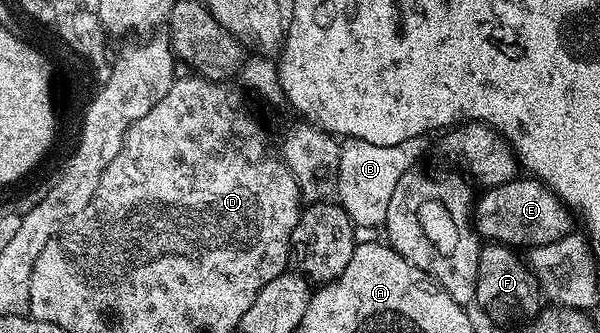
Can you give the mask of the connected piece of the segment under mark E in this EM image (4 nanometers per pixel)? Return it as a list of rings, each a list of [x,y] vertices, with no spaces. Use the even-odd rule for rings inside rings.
[[[520,175],[517,176],[515,181],[493,185],[485,188],[483,192],[484,194],[481,197],[479,194],[478,200],[474,205],[474,224],[477,234],[485,242],[513,247],[525,245],[525,250],[531,251],[542,247],[546,243],[558,243],[558,239],[570,235],[574,231],[574,225],[572,225],[573,210],[569,209],[560,200],[560,196],[553,189],[549,189],[547,185],[533,179],[531,176]]]

